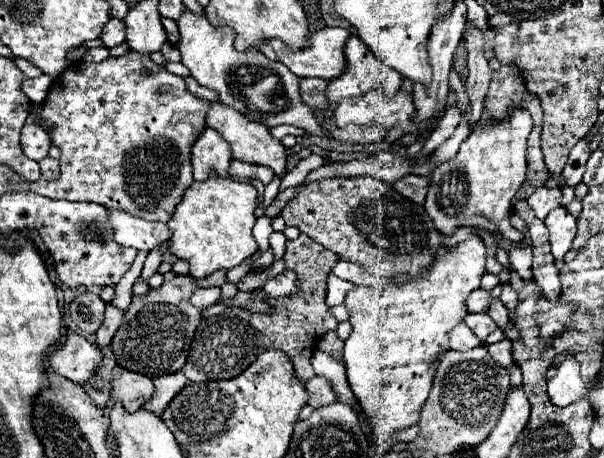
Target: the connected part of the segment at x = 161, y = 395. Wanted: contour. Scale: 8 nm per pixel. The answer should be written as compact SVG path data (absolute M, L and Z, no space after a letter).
M178 370L178 372L172 372L170 376L158 376L158 378L154 378L154 386L156 386L156 392L154 392L154 396L146 402L146 406L142 406L142 408L146 408L146 410L150 410L150 412L154 412L154 414L162 414L162 410L166 408L166 404L186 386L186 376L184 376L184 372L182 370Z

